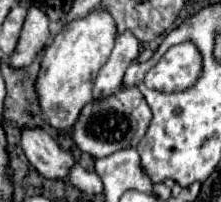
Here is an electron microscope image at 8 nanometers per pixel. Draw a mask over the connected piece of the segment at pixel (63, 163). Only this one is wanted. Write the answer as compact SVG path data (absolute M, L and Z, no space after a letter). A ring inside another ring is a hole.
M43 128L25 130L21 136L21 146L27 160L43 178L69 184L69 174L77 160L71 152L63 150L49 132L45 132Z

